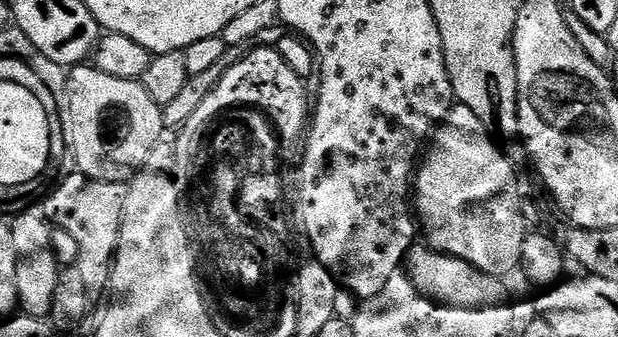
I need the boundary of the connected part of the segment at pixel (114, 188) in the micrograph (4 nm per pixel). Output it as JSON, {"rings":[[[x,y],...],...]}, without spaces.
{"rings":[[[79,172],[66,173],[49,193],[43,216],[50,226],[67,231],[79,247],[79,275],[90,295],[106,292],[113,257],[117,254],[119,231],[123,223],[125,195],[120,181],[93,181]]]}

